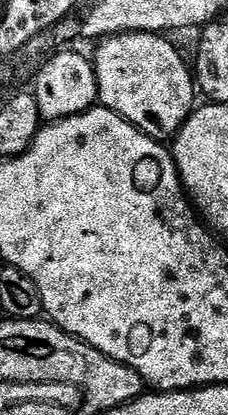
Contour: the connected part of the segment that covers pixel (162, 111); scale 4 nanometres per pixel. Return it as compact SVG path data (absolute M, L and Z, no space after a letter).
M113 34L96 43L97 55L91 61L97 73L97 97L100 105L113 110L137 126L149 138L172 140L195 109L195 74L180 52L160 34Z

